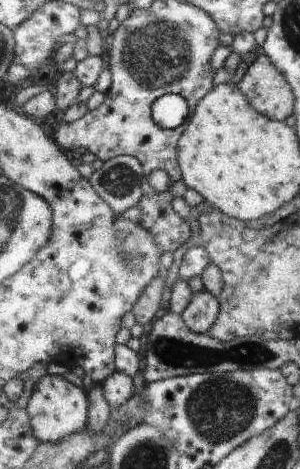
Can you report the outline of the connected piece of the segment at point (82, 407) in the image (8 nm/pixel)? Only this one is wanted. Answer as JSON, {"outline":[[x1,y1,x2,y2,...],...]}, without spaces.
{"outline":[[52,369,34,386,26,408,32,417,32,428,40,442,58,442,84,429,90,419,88,393,64,379]]}

